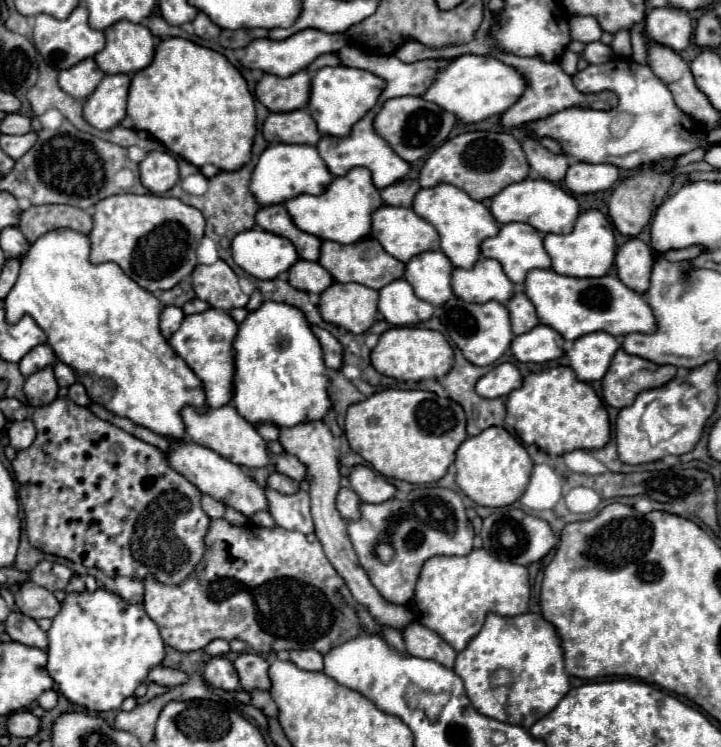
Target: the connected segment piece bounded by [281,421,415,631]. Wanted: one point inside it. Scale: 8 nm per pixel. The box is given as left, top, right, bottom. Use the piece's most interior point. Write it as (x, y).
(312, 443)

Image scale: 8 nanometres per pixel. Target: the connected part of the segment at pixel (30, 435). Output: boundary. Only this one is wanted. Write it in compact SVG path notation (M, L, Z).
M29 417L23 421L13 421L7 433L9 433L9 445L13 449L17 449L17 451L27 449L35 439L35 425Z

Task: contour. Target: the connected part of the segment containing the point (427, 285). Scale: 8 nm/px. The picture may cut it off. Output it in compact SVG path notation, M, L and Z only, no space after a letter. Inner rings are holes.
M425 251L405 263L405 281L415 289L417 297L443 305L451 293L451 261L441 251Z

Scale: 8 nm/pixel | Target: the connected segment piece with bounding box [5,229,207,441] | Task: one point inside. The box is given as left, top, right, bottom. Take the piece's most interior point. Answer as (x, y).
(106, 328)

